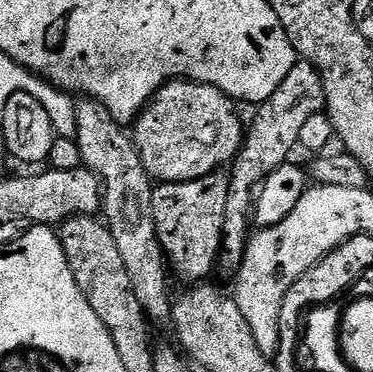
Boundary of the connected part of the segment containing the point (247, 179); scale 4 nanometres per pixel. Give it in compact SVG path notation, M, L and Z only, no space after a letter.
M299 60L287 72L287 80L271 92L265 102L256 107L257 115L253 123L248 123L245 141L241 143L241 151L231 163L229 179L229 196L227 198L227 216L223 222L223 240L221 241L220 269L236 271L241 265L245 249L249 246L251 229L254 225L253 203L257 201L257 192L265 183L265 177L275 172L290 161L289 158L299 146L299 131L303 123L325 108L325 81L312 62Z

